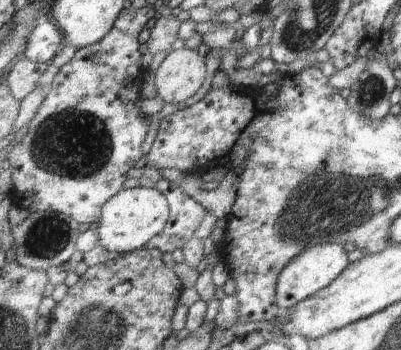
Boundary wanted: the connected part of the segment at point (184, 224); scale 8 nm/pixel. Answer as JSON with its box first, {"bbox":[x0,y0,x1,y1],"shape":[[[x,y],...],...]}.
{"bbox":[146,178,209,253],"shape":[[[162,178],[158,185],[164,195],[168,195],[169,206],[172,207],[172,217],[161,234],[146,245],[152,253],[172,253],[183,247],[195,236],[196,230],[202,225],[209,211],[195,199],[186,195],[180,186],[168,178]]]}

